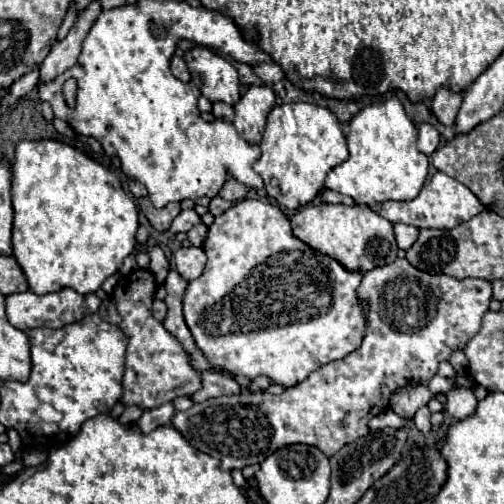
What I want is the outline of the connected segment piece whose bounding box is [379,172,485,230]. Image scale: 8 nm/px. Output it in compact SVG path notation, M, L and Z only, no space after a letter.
M435 172L433 178L423 186L423 190L419 192L417 198L409 200L409 202L385 202L381 206L381 216L387 218L389 222L403 222L403 224L411 224L415 228L439 228L439 230L451 230L461 222L467 222L469 218L473 218L475 214L483 212L485 206L481 204L481 200L461 182L457 182L455 178L443 174L443 172Z

